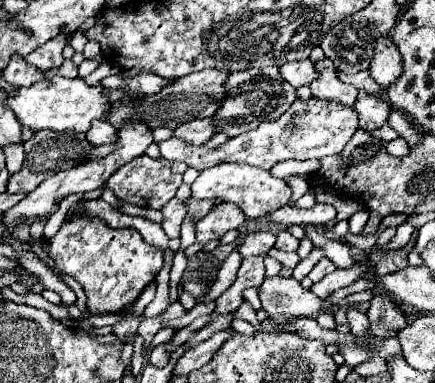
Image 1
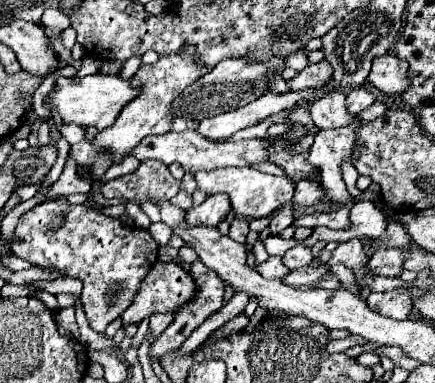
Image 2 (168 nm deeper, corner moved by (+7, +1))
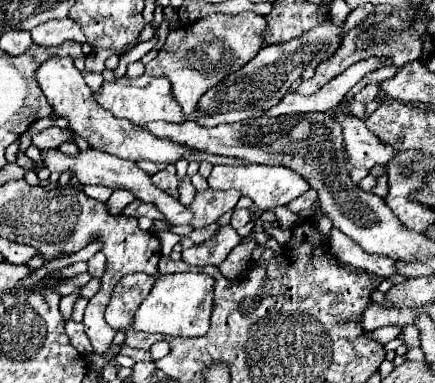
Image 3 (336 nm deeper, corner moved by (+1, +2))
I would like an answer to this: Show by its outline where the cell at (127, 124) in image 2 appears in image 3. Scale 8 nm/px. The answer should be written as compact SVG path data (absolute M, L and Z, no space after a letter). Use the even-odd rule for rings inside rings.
M238 13L238 15L208 15L196 23L178 27L170 31L164 47L158 55L146 65L148 75L168 77L172 81L172 95L180 103L182 113L190 117L196 111L196 103L206 89L216 85L224 75L240 69L258 49L264 45L260 33L264 31L266 21L256 13Z

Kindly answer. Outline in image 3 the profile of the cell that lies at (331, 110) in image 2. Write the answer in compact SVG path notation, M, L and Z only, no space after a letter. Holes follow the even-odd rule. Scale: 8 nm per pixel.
M338 111L334 113L334 121L342 127L344 147L354 167L370 169L374 165L386 165L394 157L394 151L388 145L380 143L378 137L368 131L364 119L354 117L352 113Z

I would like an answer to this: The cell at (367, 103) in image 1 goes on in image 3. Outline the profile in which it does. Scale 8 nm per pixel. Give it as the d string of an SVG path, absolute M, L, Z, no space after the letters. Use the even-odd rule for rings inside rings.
M372 83L372 85L366 85L360 93L356 93L356 95L354 95L354 101L358 101L358 103L366 105L366 103L368 103L368 101L372 101L376 95L378 95L378 85L374 85L374 83Z

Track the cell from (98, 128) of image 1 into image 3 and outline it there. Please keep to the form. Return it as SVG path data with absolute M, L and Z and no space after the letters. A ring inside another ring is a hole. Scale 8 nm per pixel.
M48 127L32 137L32 143L38 149L58 149L62 143L74 143L74 133L70 129L60 127Z

